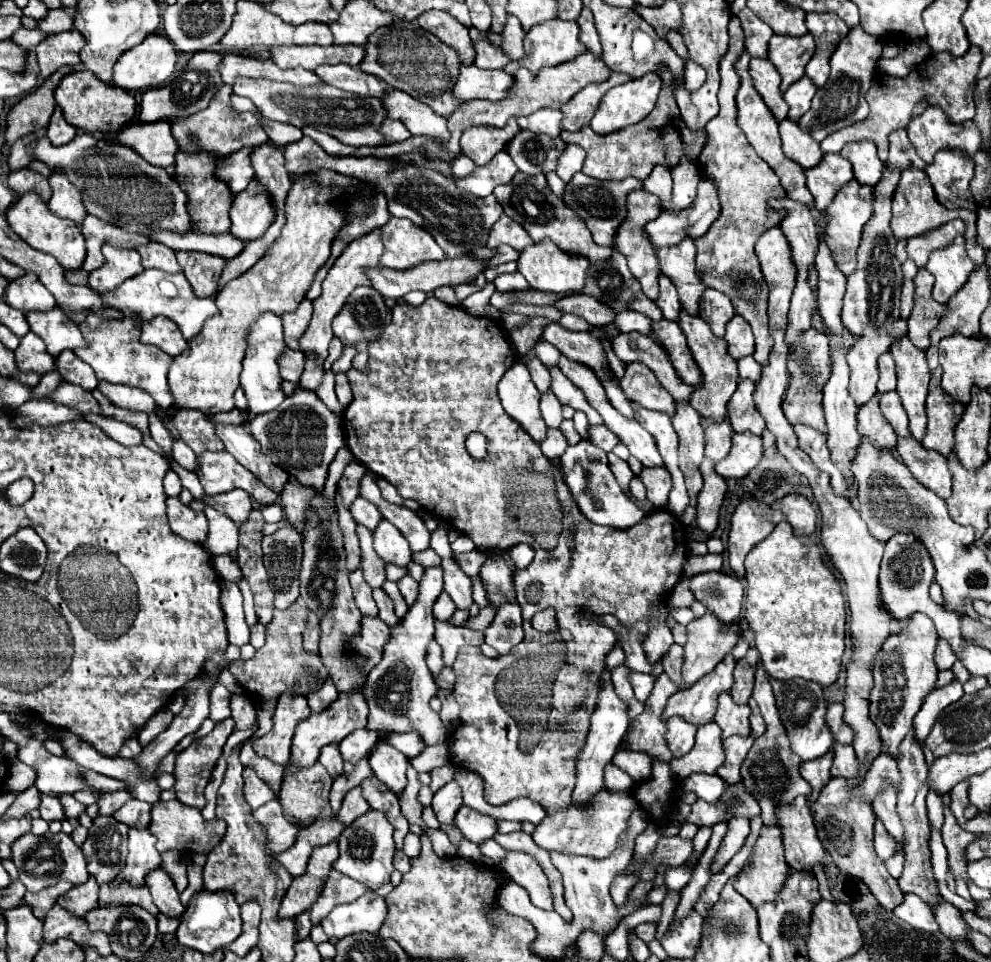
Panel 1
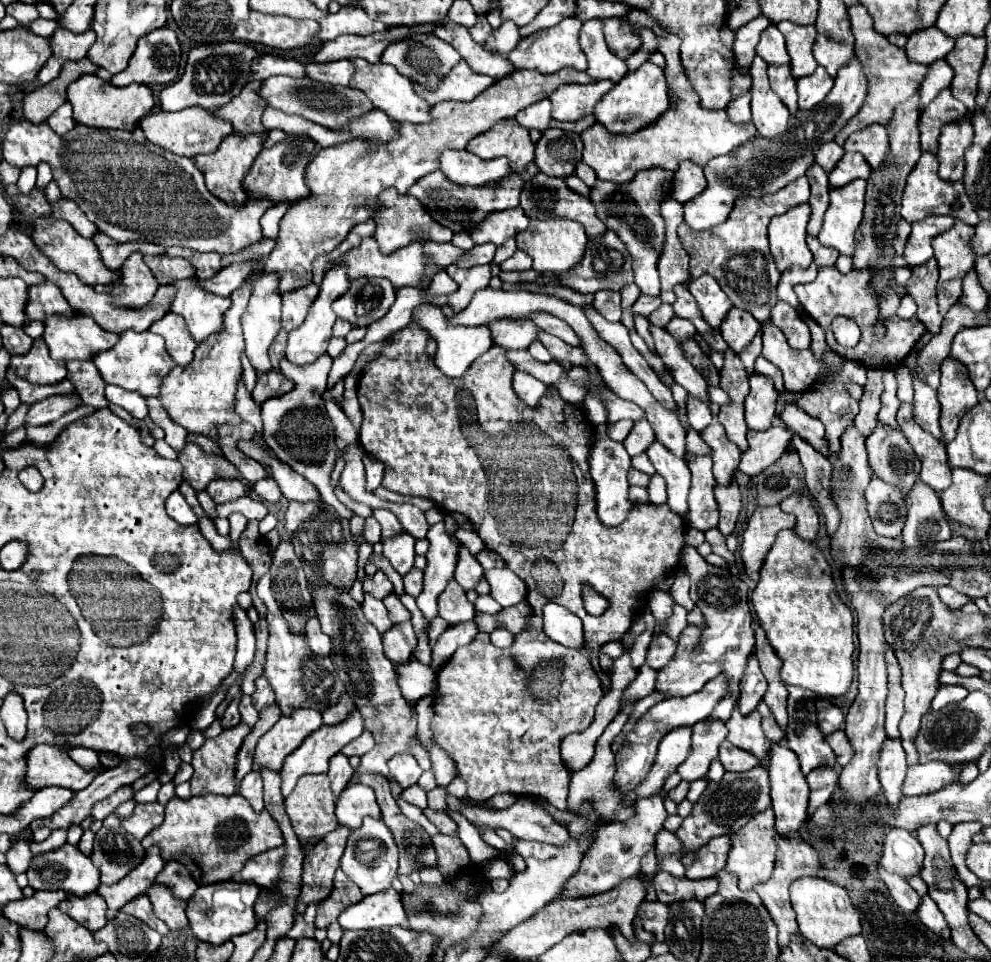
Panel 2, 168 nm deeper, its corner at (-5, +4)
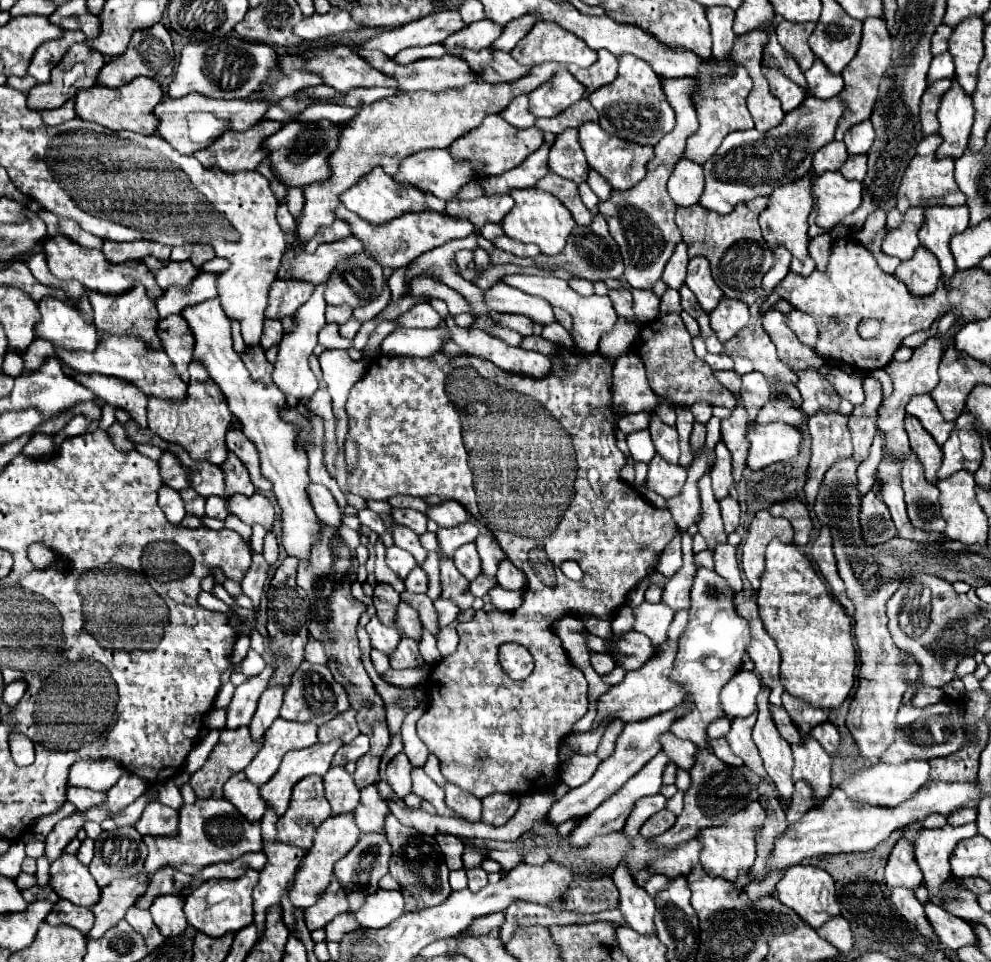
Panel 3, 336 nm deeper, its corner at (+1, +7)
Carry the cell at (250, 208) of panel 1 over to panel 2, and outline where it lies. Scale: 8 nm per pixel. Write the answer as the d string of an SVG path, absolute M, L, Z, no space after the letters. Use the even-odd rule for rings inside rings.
M295 136L295 138L287 138L283 142L273 144L271 148L265 148L253 162L247 180L245 180L245 188L249 196L271 196L271 200L275 204L279 204L281 200L299 200L309 196L309 186L305 184L305 170L313 158L313 152L317 148L317 142L313 142L307 136Z

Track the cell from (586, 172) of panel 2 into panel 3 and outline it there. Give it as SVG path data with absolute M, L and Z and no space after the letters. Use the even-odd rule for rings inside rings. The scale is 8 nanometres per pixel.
M589 169L589 173L587 173L587 185L593 189L593 193L595 193L601 201L609 199L611 185L609 185L609 183L607 183L595 169Z

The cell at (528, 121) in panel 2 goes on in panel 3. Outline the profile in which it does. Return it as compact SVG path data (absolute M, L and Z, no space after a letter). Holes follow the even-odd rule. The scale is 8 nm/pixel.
M521 95L521 97L515 97L501 113L501 117L511 123L513 127L517 129L527 129L535 123L535 117L533 113L529 113L529 99L527 95Z

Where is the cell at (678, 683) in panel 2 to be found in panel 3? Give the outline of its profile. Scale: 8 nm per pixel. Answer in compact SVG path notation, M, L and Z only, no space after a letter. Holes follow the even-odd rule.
M665 641L665 643L661 643L657 647L657 655L653 655L641 669L627 671L625 679L619 685L611 687L611 691L607 691L599 699L597 717L595 717L593 729L603 719L615 719L615 717L619 717L621 721L629 723L629 721L641 721L641 719L647 719L647 717L653 717L653 715L659 715L663 711L669 711L669 709L677 707L683 701L683 697L685 697L685 687L677 685L675 681L671 681L667 677L667 673L673 667L675 653L677 653L677 643Z

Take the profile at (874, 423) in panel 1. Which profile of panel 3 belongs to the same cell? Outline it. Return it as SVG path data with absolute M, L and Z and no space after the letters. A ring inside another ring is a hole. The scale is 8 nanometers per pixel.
M883 449L881 463L875 471L875 481L879 485L881 499L885 501L885 505L891 511L891 519L899 531L899 537L915 539L915 541L929 541L929 543L941 541L943 535L925 533L921 529L915 529L909 523L909 517L905 511L905 501L903 501L903 489L901 489L901 465L903 465L903 461L905 461L905 457L893 457L893 453Z

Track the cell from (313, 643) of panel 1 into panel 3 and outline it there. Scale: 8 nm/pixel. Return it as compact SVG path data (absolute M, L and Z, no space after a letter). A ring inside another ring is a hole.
M309 637L307 647L305 647L305 659L311 661L311 663L327 663L323 643L317 641L317 639L313 639L313 637Z

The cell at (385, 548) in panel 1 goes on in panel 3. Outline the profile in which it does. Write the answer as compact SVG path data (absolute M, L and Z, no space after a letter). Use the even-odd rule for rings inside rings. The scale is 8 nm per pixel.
M397 545L387 549L385 555L385 563L393 569L393 573L401 579L405 579L409 575L409 571L417 565L417 561L413 561L413 555L407 553L405 549L397 549Z

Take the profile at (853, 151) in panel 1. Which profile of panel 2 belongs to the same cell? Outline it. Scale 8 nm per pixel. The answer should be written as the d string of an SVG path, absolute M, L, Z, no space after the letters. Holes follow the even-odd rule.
M871 124L855 134L851 134L849 140L845 140L847 152L859 152L865 156L865 160L871 164L871 168L879 168L883 164L887 154L887 130L881 124Z

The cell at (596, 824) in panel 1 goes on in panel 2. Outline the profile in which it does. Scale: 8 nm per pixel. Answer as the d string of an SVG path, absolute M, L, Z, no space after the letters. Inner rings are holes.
M633 704L625 706L625 708L615 716L615 720L605 728L605 732L601 734L601 738L597 740L593 760L591 760L585 768L581 768L581 770L577 770L577 772L571 774L569 802L567 802L569 808L575 810L575 808L579 808L585 800L591 800L593 806L595 806L595 810L597 810L597 814L599 814L599 818L607 818L607 820L613 820L613 822L615 822L615 820L627 820L627 816L631 816L633 806L625 806L623 794L619 794L617 788L613 786L613 776L615 776L615 754L611 752L611 742L613 742L613 738L621 732L623 724L627 722L627 716L629 716L631 708L633 708Z

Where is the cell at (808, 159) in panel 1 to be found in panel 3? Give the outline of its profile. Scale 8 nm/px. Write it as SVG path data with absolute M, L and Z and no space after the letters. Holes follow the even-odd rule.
M831 141L829 145L821 147L815 157L813 157L813 169L817 175L825 173L825 171L837 171L843 161L847 159L847 149L841 141Z

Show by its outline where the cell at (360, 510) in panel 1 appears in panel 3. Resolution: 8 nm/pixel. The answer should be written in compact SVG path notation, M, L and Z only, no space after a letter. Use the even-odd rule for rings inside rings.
M393 523L391 535L393 535L393 541L395 541L397 547L407 549L407 551L417 559L417 563L423 563L423 559L427 557L427 551L421 547L417 533L413 533L413 531L411 531L409 527L405 527L405 525Z

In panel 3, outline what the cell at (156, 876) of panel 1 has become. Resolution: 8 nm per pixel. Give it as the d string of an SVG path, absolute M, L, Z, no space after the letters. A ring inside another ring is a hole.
M179 895L157 897L149 911L163 937L177 937L187 927L185 913L183 913L183 899Z

